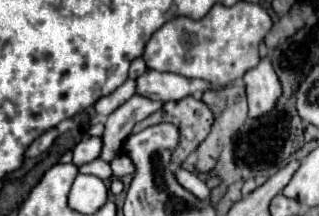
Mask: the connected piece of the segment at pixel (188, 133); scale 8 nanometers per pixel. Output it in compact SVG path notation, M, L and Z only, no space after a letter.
M184 97L180 101L168 101L162 105L160 111L136 123L132 133L142 131L160 121L174 123L180 131L180 141L172 155L172 163L180 165L198 147L198 143L208 135L212 127L212 111L198 97Z

